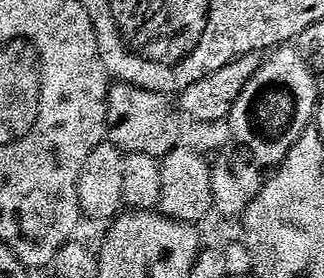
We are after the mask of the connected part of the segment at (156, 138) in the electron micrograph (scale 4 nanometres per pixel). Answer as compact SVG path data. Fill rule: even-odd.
M115 82L110 89L108 101L108 139L113 146L126 155L148 153L161 159L179 146L183 124L178 124L179 112L167 96L133 87L127 83ZM172 103L172 104L170 104ZM175 111L175 112L174 112Z

